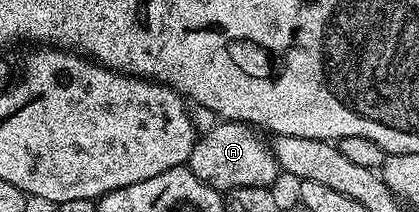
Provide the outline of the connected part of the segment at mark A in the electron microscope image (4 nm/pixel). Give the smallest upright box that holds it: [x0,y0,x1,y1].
[186,120,281,194]

